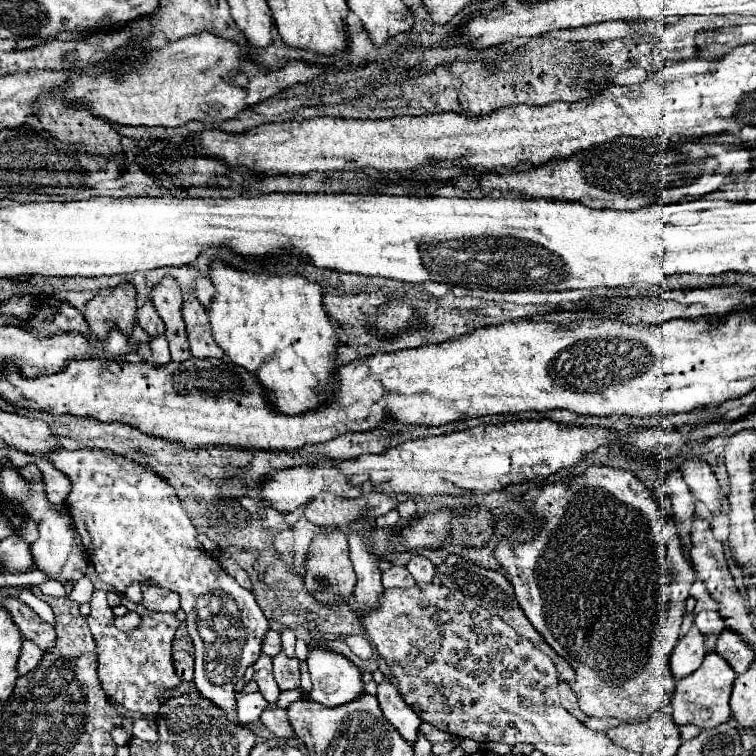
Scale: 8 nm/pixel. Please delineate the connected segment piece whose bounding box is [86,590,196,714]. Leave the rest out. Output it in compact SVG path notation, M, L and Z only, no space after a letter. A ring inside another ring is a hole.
M94 590L90 600L90 614L86 618L90 632L96 642L96 654L98 654L98 676L102 682L102 688L106 692L106 698L132 712L142 714L156 714L158 706L170 698L180 696L186 692L196 692L192 682L184 682L178 678L174 670L172 660L172 642L174 634L180 626L180 620L176 614L170 612L152 612L144 608L144 604L134 604L123 593L117 593L126 610L134 610L142 616L140 628L132 632L120 632L112 626L112 610L106 602L104 590Z

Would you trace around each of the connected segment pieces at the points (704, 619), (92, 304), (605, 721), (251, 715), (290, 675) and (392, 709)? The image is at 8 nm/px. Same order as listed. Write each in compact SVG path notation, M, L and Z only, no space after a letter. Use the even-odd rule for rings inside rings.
M714 610L698 612L696 618L694 618L694 626L706 636L706 650L708 652L714 650L714 640L718 638L718 632L722 632L726 628L724 618Z
M118 284L116 288L108 288L108 296L104 294L96 294L84 308L84 318L88 322L88 328L90 328L90 334L94 336L102 336L110 330L110 326L118 326L122 332L130 334L132 332L132 324L136 324L136 290L134 290L134 284Z
M588 716L588 718L584 720L584 724L590 726L592 730L606 732L606 728L610 728L610 726L618 726L620 720L610 720L610 718L592 718L592 716Z
M236 692L236 712L238 712L238 722L248 726L250 722L256 722L262 714L262 710L266 708L266 698L260 692L252 692L252 694L242 694Z
M280 650L274 658L272 658L272 664L274 664L274 678L280 686L280 690L292 690L292 688L298 688L300 684L300 670L298 670L298 658L288 658L284 654L284 650Z
M384 676L384 680L378 684L376 698L380 702L380 708L386 716L386 720L404 736L404 740L414 742L414 736L418 736L418 726L422 724L420 718L410 710L410 706L404 704L402 696L390 682L390 678Z

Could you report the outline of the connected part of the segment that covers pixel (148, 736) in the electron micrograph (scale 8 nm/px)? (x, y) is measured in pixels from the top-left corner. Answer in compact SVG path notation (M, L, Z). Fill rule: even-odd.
M138 718L134 720L134 736L146 742L154 742L158 740L158 730L156 730L156 722L154 718Z

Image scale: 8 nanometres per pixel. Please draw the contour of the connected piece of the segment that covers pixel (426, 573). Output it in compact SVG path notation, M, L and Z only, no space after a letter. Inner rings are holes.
M414 554L412 560L406 564L408 572L414 576L414 580L420 584L420 582L432 582L434 578L434 564L426 558L426 556L420 556L420 554Z

